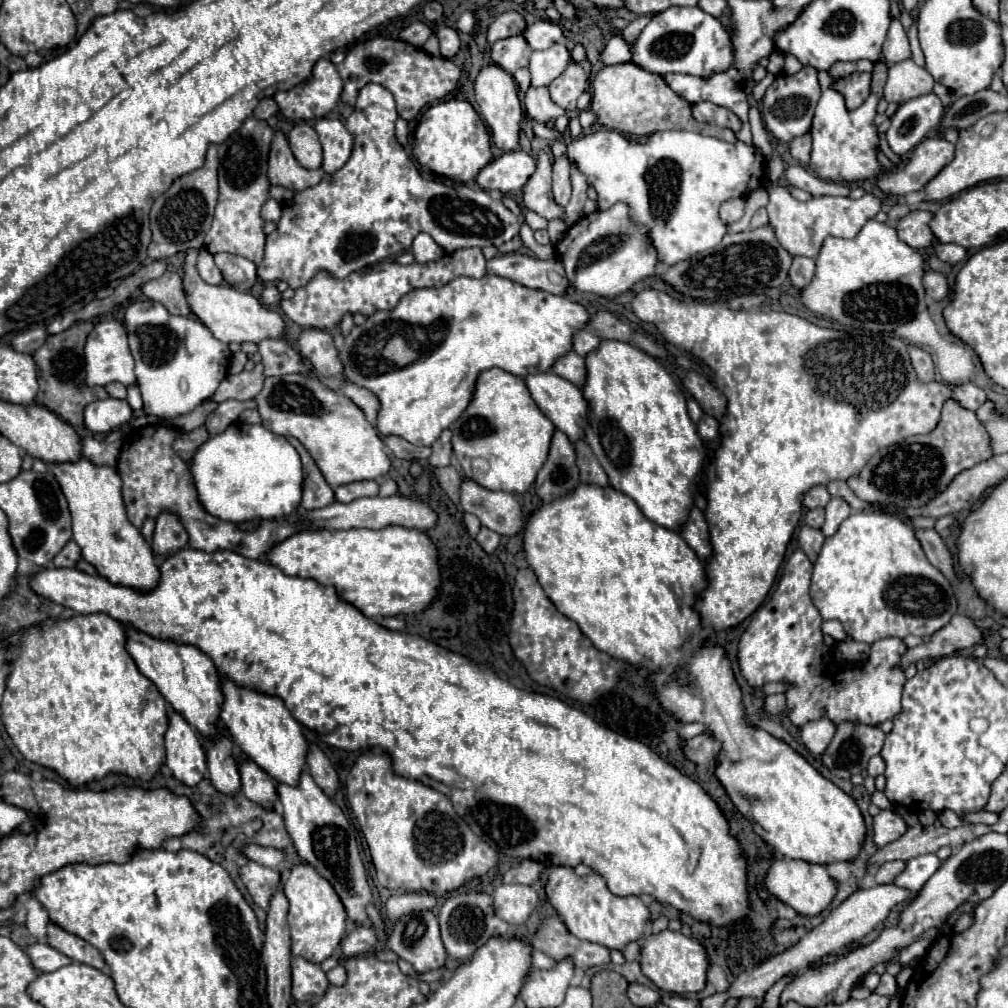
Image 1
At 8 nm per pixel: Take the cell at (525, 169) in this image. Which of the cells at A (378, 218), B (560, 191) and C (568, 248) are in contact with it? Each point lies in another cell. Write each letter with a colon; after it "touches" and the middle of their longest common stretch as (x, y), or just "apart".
A: touches (483, 189)
B: apart
C: apart

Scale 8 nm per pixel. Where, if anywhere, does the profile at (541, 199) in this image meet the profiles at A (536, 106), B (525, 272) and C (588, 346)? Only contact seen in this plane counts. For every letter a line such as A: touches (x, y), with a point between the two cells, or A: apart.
A: apart
B: apart
C: apart

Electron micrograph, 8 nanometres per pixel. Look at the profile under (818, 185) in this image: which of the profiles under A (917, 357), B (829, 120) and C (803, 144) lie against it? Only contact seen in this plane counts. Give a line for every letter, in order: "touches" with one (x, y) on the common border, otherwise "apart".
A: apart
B: touches (825, 179)
C: touches (800, 164)

